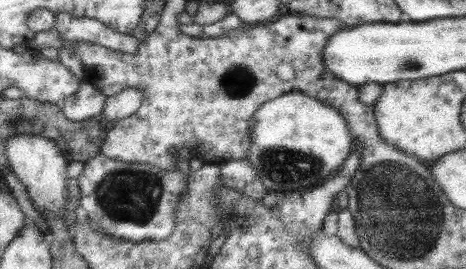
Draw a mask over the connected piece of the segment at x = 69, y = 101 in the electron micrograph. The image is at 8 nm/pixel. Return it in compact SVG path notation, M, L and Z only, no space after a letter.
M82 80L79 90L59 104L60 111L73 122L99 118L107 98L99 90Z

